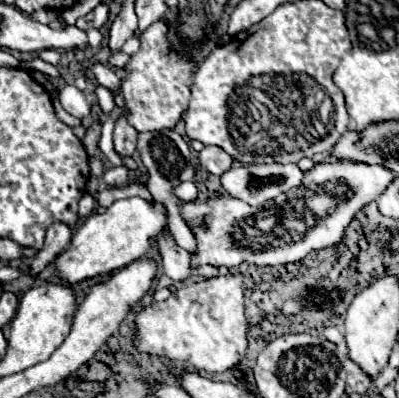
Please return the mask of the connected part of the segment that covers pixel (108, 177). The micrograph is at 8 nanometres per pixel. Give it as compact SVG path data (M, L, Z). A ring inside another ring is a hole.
M125 165L105 169L103 181L105 181L109 187L123 187L123 185L127 185L127 181L129 181L129 169L127 169Z

